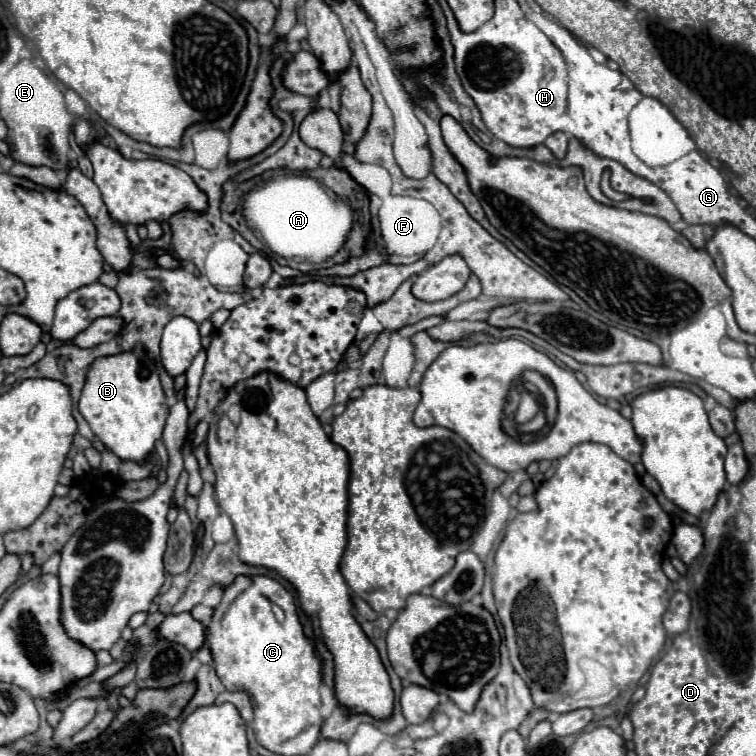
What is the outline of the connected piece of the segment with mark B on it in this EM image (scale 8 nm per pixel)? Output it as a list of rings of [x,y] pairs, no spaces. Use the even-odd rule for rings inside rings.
[[[141,347],[95,359],[81,391],[79,413],[93,429],[95,437],[119,459],[143,463],[153,451],[155,441],[161,439],[169,413],[153,359],[145,355]]]

